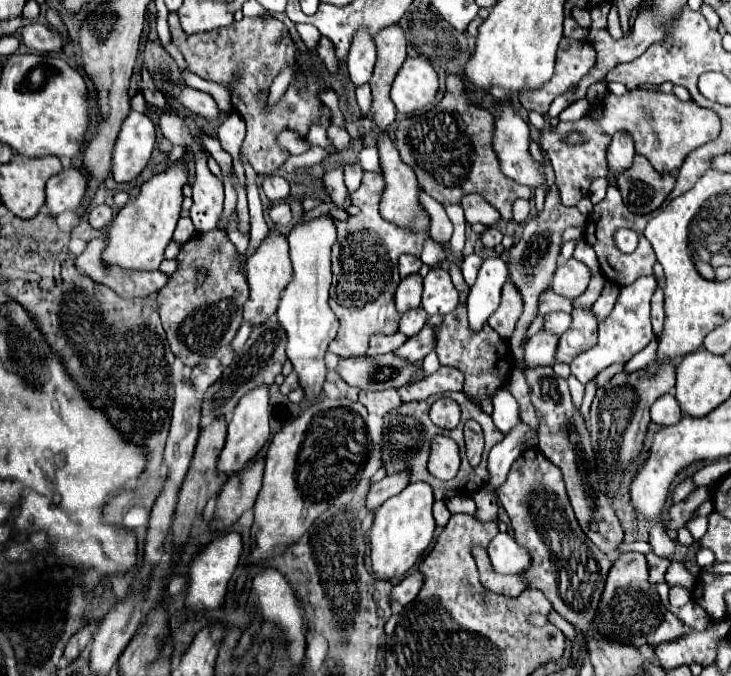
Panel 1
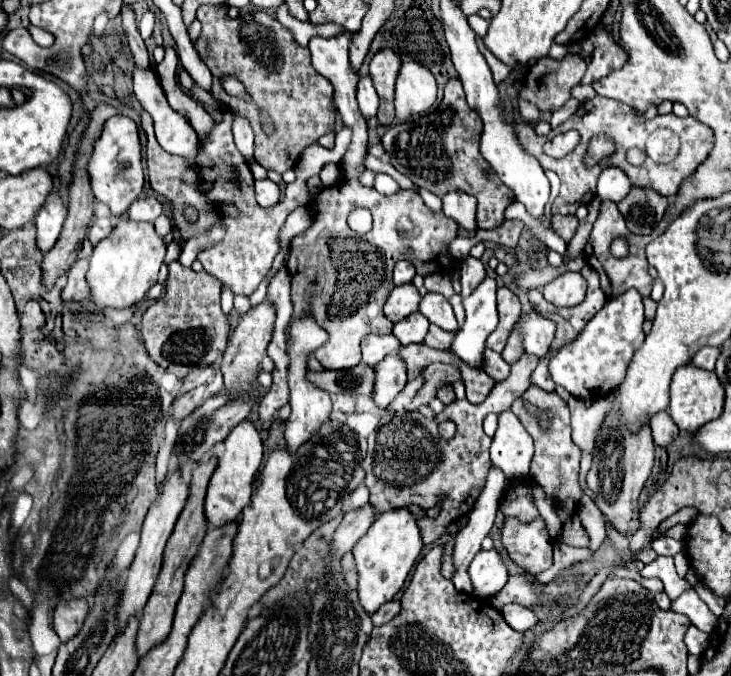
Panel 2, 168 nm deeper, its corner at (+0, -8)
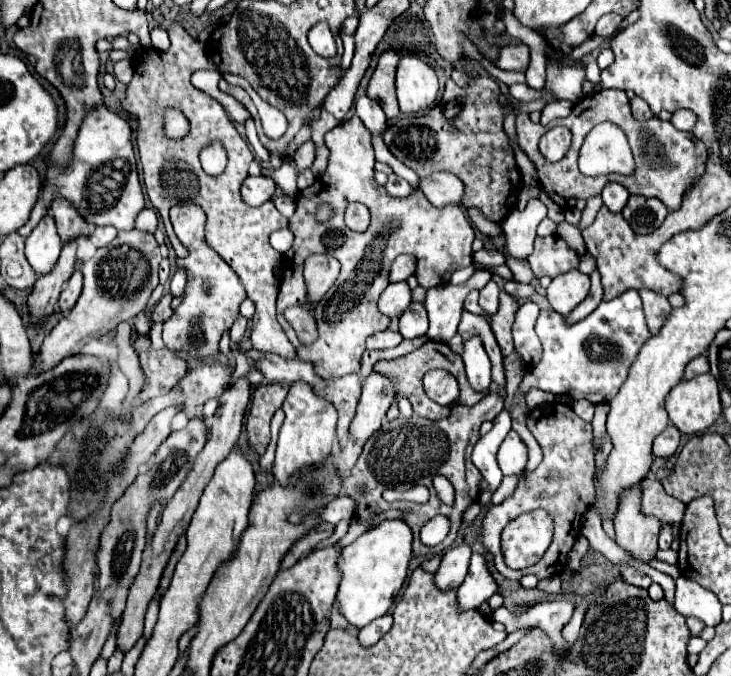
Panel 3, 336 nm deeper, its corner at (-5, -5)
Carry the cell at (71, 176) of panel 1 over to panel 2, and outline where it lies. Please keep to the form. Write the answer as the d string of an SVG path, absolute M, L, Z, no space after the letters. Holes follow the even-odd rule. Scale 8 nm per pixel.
M57 194L49 202L45 202L43 208L39 210L35 224L37 224L37 246L43 254L55 246L65 218L67 218L67 208L63 206Z

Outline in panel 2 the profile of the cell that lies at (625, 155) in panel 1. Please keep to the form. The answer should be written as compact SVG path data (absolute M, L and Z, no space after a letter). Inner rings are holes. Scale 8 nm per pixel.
M609 166L601 172L597 182L597 196L601 200L611 200L617 204L625 198L629 190L631 190L631 184L629 184L629 178L623 174L623 170Z

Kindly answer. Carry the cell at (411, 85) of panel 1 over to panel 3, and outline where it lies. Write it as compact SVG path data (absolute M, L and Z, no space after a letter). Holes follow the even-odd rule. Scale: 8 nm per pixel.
M412 55L402 57L396 73L396 93L402 113L424 113L426 109L430 109L438 95L436 71Z

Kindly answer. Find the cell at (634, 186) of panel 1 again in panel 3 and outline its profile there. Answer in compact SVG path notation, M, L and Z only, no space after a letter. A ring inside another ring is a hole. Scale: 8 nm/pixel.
M630 195L626 207L622 209L622 215L636 233L652 233L664 223L668 209L660 199Z

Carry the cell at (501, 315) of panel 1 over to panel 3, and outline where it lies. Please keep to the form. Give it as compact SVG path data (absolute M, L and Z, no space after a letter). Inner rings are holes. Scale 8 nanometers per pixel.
M500 291L500 309L498 309L496 317L490 319L490 327L498 339L498 345L500 345L504 357L514 351L512 323L514 323L516 309L518 309L518 301L512 295L508 295L506 291Z

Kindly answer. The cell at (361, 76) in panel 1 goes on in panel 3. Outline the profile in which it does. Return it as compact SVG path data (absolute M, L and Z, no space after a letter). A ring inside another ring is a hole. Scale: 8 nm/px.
M368 95L356 99L356 115L370 129L370 133L382 133L388 127L388 119L384 115L382 105L376 99L370 99Z

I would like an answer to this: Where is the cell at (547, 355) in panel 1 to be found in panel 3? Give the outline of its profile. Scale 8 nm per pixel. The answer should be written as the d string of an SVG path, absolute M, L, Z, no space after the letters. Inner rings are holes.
M490 393L480 403L472 405L472 407L466 407L466 405L454 407L452 413L438 423L424 419L424 417L418 417L418 415L412 415L408 419L396 417L392 421L384 421L380 431L376 431L376 435L370 435L370 439L366 441L366 445L364 445L364 449L362 449L362 453L352 469L352 475L348 479L344 479L342 493L350 495L358 501L358 507L356 507L358 517L370 517L372 513L380 513L380 511L388 511L388 509L404 509L406 511L404 519L410 523L410 527L414 531L414 555L428 555L428 553L446 551L448 547L454 545L458 527L462 525L464 511L476 501L476 497L470 495L470 491L468 491L470 487L466 483L466 447L468 447L474 431L480 429L480 425L484 421L492 421L502 409L504 409L504 397ZM434 475L444 475L454 485L454 489L456 489L454 507L446 507L436 497L436 491L432 485ZM414 485L426 485L430 489L430 501L426 505L416 505L410 501L386 503L382 499L382 493L386 489L408 491ZM434 515L448 515L452 519L452 529L440 545L426 547L420 541L418 533L420 533L422 525L428 523Z

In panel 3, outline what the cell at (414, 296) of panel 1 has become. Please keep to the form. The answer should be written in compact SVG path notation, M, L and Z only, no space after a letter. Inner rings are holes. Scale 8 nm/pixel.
M400 281L400 283L390 283L384 289L384 293L380 295L378 307L380 307L380 313L388 317L400 317L410 303L412 303L412 291L406 281Z

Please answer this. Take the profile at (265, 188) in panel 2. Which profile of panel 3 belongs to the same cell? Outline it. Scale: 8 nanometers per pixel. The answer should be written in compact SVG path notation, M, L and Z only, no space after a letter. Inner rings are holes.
M256 175L256 177L248 177L244 181L242 199L248 205L254 205L256 207L256 205L262 205L262 203L270 201L274 197L274 191L276 191L276 183L270 177Z

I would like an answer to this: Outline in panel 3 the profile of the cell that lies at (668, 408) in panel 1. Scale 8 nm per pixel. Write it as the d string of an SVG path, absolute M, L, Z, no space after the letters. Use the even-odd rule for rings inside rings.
M672 423L654 439L654 455L656 457L670 457L678 449L680 431L672 427Z

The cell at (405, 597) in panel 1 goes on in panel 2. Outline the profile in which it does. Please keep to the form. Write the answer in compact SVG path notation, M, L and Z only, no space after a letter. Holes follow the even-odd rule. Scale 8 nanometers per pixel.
M391 600L391 602L383 604L383 606L381 606L381 608L375 612L375 616L371 616L373 626L387 624L387 622L391 622L391 620L393 620L397 614L399 614L399 602L397 602L397 600Z

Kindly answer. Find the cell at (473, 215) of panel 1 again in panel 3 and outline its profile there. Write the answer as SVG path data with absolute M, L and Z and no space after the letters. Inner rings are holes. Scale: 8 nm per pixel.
M436 173L430 177L420 179L420 191L428 197L428 201L434 207L444 207L444 205L462 205L464 197L464 183L452 175L452 173Z

